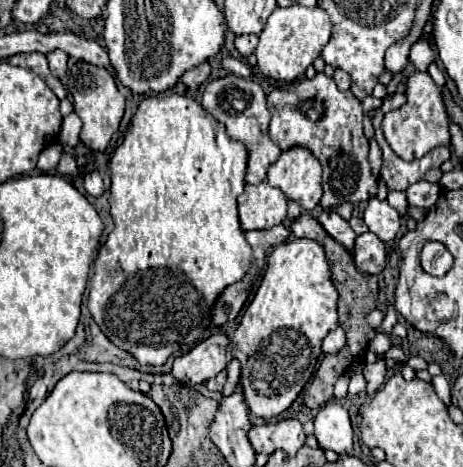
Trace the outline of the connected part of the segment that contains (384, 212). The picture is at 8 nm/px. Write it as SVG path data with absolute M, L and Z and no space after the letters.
M377 196L369 198L369 202L363 210L363 220L365 220L369 232L377 234L383 242L395 240L401 230L399 212L395 208L391 208L387 200L379 200Z

